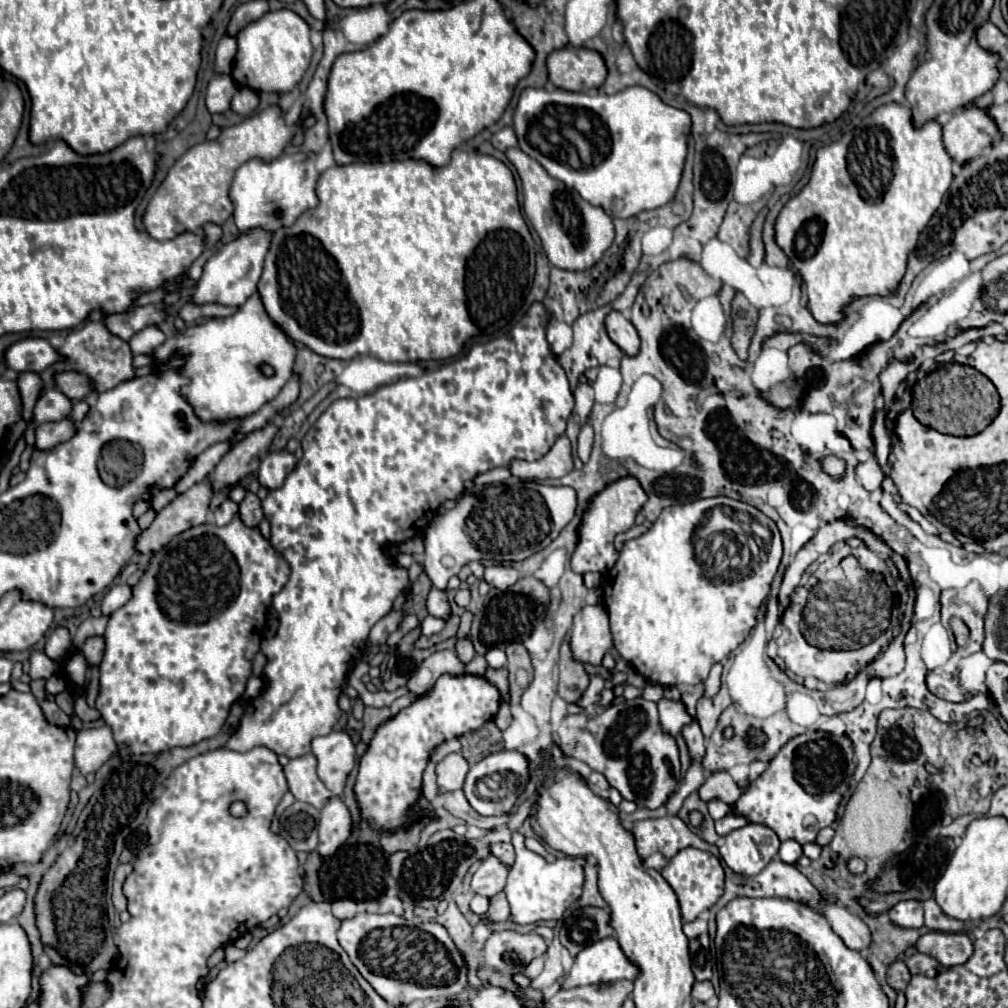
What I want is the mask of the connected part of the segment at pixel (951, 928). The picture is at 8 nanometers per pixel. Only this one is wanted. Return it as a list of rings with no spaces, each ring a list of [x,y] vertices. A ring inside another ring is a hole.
[[[932,898],[930,900],[924,900],[922,906],[924,906],[924,926],[928,930],[932,930],[932,932],[938,932],[938,930],[944,930],[944,932],[960,932],[960,930],[964,930],[964,922],[946,918],[942,914],[940,906]]]

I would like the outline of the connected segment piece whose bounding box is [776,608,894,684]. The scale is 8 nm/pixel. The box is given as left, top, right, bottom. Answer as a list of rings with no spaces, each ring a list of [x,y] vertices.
[[[791,608],[788,609],[782,614],[782,622],[780,622],[782,624],[782,634],[776,638],[776,644],[778,644],[778,656],[784,660],[786,670],[792,672],[798,678],[814,676],[814,678],[818,678],[822,682],[828,682],[828,684],[844,682],[844,678],[848,674],[856,674],[862,666],[870,664],[890,644],[890,640],[894,638],[892,632],[882,632],[882,636],[878,640],[870,642],[868,646],[862,646],[860,650],[820,650],[816,646],[806,644],[802,632],[800,632],[802,612]]]

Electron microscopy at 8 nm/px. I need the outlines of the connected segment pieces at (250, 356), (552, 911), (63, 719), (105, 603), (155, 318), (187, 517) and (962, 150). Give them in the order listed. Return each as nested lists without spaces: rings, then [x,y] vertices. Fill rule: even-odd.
[[[252,294],[234,316],[212,318],[206,324],[188,328],[182,336],[170,336],[152,354],[158,364],[170,360],[174,354],[190,354],[186,366],[182,366],[182,374],[190,378],[190,384],[182,388],[184,398],[202,420],[228,420],[232,416],[246,418],[278,396],[292,374],[296,348],[270,320],[260,296]],[[262,362],[274,366],[276,374],[272,378],[266,378],[258,370]]]
[[[520,832],[512,834],[512,844],[516,850],[516,860],[512,864],[512,870],[508,874],[508,882],[506,882],[506,896],[508,896],[508,904],[510,904],[510,920],[516,924],[534,924],[540,920],[560,920],[562,914],[566,912],[566,908],[576,902],[582,894],[582,886],[584,886],[584,868],[574,860],[574,858],[556,858],[554,862],[546,862],[542,856],[530,852],[524,846],[524,836]]]
[[[44,700],[44,702],[42,702],[42,710],[44,710],[44,716],[46,716],[46,720],[48,720],[50,724],[56,724],[56,726],[62,726],[62,728],[68,728],[68,726],[70,726],[70,716],[64,714],[64,712],[56,706],[56,702]]]
[[[114,584],[102,598],[102,614],[112,614],[120,606],[124,606],[130,600],[132,588],[128,584]]]
[[[148,304],[148,306],[130,306],[126,314],[106,314],[102,316],[102,322],[106,328],[120,336],[122,340],[130,340],[136,332],[140,332],[148,324],[158,324],[164,314],[160,312],[162,304]]]
[[[208,480],[194,484],[190,490],[186,490],[184,494],[180,494],[176,500],[172,500],[168,506],[164,506],[156,514],[156,518],[152,520],[152,524],[138,534],[138,538],[134,542],[134,550],[138,554],[156,554],[158,550],[162,550],[162,546],[166,546],[166,542],[170,542],[170,538],[186,532],[192,526],[204,524],[208,520],[210,498],[212,498],[212,488],[210,488],[210,482]]]
[[[966,106],[956,112],[942,128],[944,148],[954,162],[968,162],[978,158],[986,146],[990,146],[998,128],[986,110]]]

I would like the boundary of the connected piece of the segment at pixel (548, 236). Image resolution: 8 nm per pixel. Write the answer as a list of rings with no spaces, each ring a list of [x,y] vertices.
[[[508,148],[506,158],[520,174],[526,218],[538,232],[550,264],[564,270],[586,270],[594,266],[594,262],[600,260],[600,256],[610,248],[614,240],[612,218],[602,210],[602,206],[592,206],[578,192],[552,178],[534,158],[524,154],[520,148]]]

